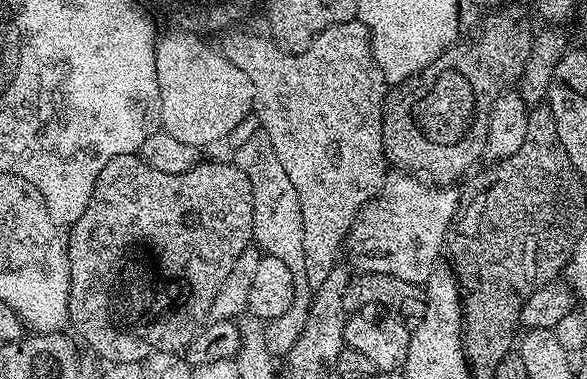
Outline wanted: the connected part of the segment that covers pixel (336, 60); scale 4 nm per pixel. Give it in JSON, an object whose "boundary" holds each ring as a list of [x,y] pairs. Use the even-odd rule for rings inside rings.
{"boundary":[[[355,17],[349,19],[346,23],[341,23],[340,25],[332,25],[329,31],[325,31],[323,34],[323,39],[319,39],[318,43],[314,47],[310,47],[310,51],[307,51],[306,55],[297,55],[297,57],[288,57],[285,50],[281,46],[275,45],[269,38],[261,39],[258,35],[249,35],[246,31],[232,31],[236,29],[230,29],[225,32],[227,34],[222,39],[222,45],[220,44],[220,52],[227,58],[228,61],[233,63],[233,65],[238,66],[248,75],[248,80],[250,80],[252,89],[254,90],[254,104],[253,104],[253,114],[258,114],[257,122],[260,124],[261,130],[265,131],[268,141],[272,141],[272,149],[276,149],[276,157],[280,157],[280,165],[284,165],[284,173],[288,173],[288,181],[292,181],[292,189],[296,189],[296,197],[300,197],[300,217],[304,221],[304,257],[306,258],[306,276],[308,277],[308,285],[311,289],[316,289],[320,285],[324,285],[324,281],[328,278],[328,273],[333,267],[339,266],[340,256],[344,251],[344,244],[346,241],[346,234],[350,231],[350,227],[354,223],[355,217],[362,212],[362,206],[365,203],[369,203],[371,199],[375,198],[383,190],[384,184],[387,182],[388,174],[388,160],[386,158],[386,146],[382,144],[382,107],[386,104],[386,92],[388,90],[388,84],[386,79],[382,76],[382,71],[376,65],[374,60],[374,54],[372,53],[372,45],[370,44],[370,28],[363,25],[361,19]]]}

